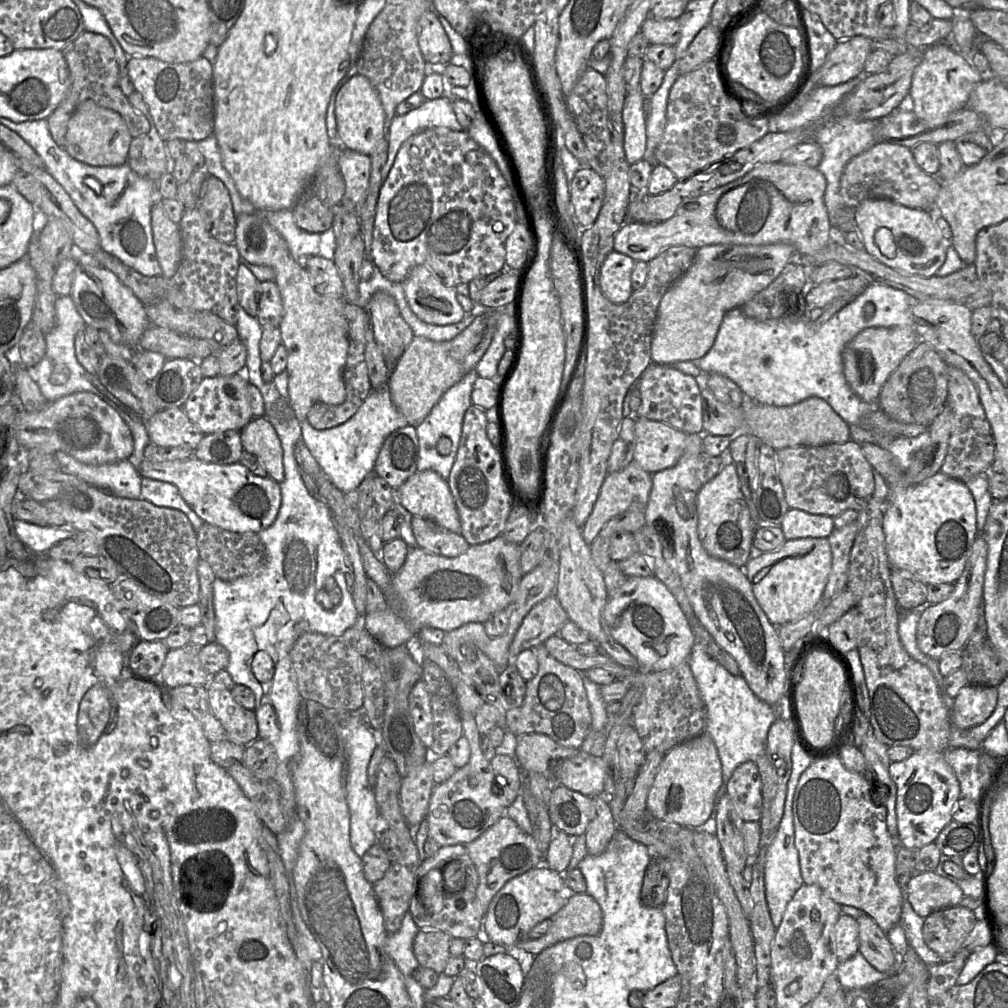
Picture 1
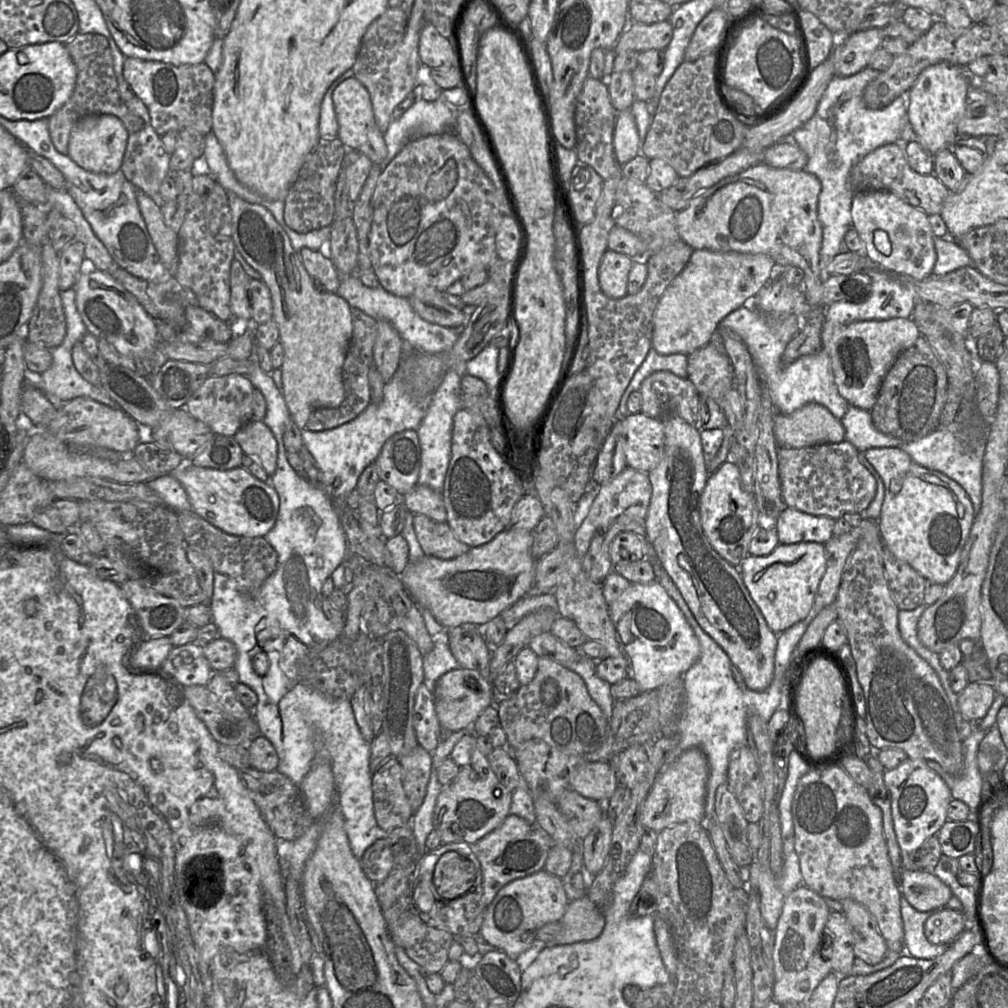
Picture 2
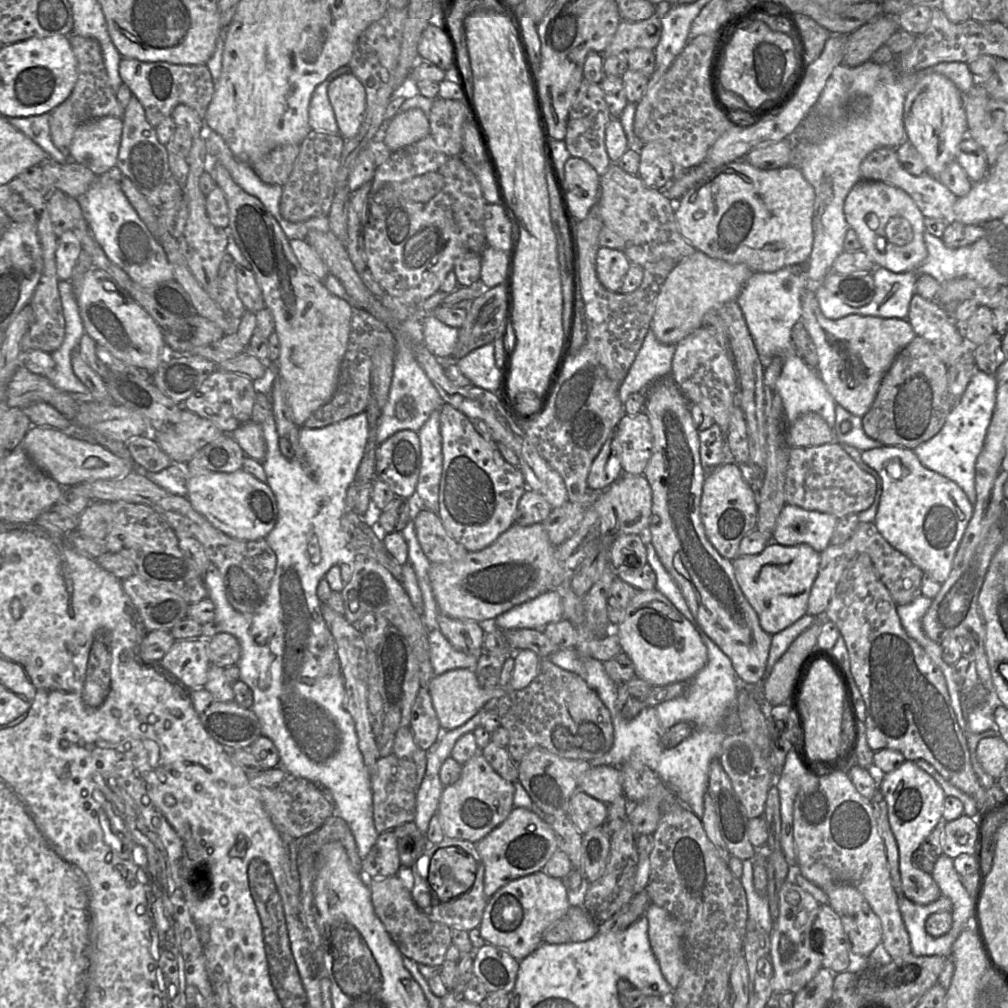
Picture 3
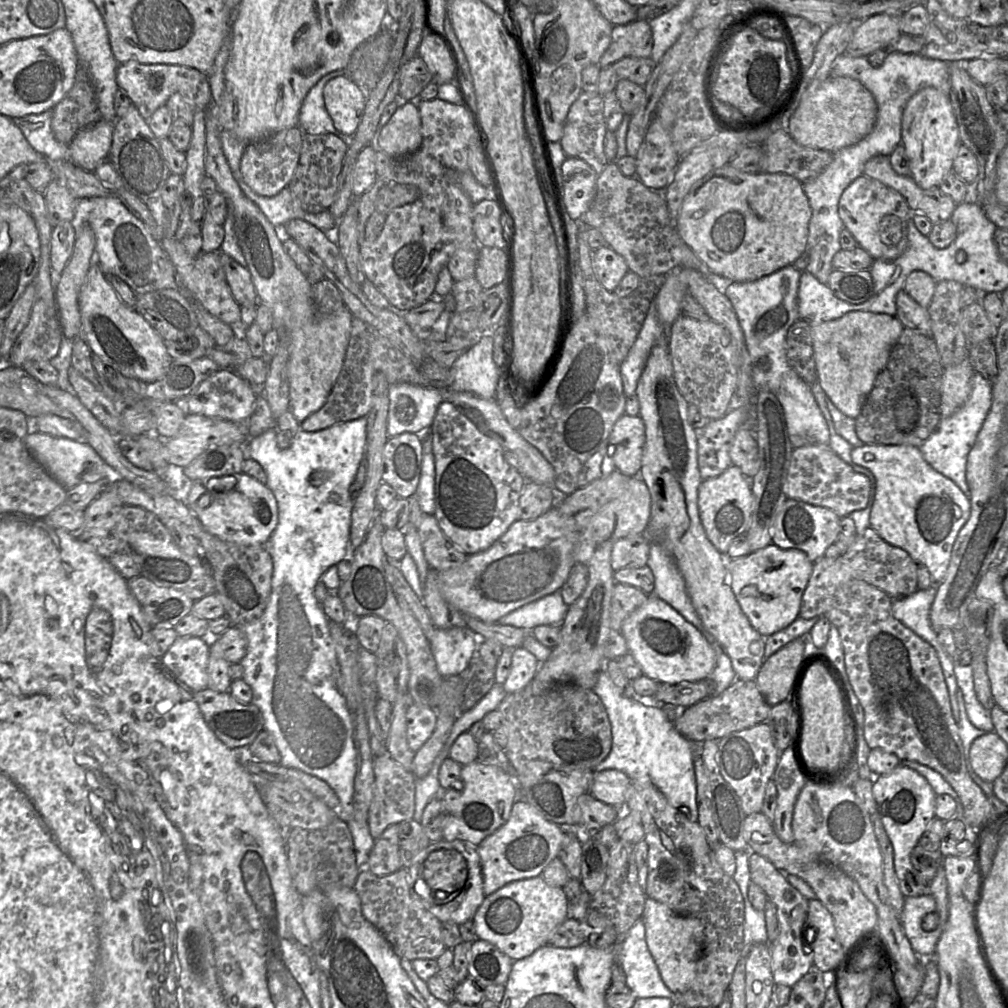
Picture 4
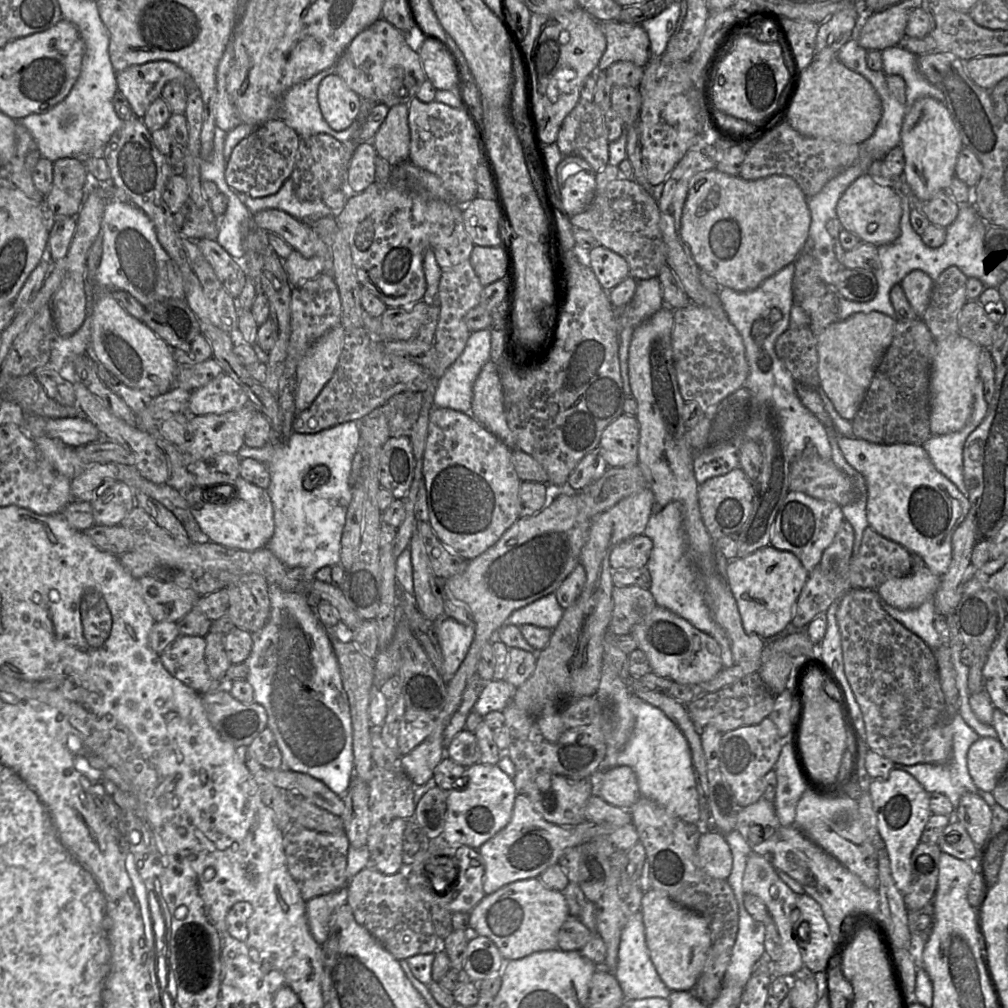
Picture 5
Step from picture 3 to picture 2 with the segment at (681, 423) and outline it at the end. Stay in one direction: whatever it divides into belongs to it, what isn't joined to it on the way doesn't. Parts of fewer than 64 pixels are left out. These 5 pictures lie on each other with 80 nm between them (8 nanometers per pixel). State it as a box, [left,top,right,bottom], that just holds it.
[644,417,778,691]

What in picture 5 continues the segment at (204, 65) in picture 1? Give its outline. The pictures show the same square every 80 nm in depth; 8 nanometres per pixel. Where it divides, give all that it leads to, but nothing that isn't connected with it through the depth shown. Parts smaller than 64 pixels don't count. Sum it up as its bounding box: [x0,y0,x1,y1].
[117,61,198,119]

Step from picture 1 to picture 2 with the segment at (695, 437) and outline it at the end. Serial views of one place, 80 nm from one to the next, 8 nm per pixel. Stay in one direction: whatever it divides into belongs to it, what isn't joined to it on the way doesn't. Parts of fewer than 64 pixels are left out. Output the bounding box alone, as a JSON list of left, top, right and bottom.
[622,412,664,473]

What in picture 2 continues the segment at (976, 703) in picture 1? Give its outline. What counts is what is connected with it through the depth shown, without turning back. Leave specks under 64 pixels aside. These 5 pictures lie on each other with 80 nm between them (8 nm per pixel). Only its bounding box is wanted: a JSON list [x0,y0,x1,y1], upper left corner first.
[958,682,996,723]

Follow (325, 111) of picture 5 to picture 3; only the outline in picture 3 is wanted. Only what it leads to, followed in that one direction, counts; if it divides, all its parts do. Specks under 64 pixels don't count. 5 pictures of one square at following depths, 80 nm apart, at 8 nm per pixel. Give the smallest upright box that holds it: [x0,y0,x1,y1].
[327,73,366,140]

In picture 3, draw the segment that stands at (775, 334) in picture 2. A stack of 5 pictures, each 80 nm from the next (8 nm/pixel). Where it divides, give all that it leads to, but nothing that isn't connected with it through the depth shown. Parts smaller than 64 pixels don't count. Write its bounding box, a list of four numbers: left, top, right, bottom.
[776,353,837,428]

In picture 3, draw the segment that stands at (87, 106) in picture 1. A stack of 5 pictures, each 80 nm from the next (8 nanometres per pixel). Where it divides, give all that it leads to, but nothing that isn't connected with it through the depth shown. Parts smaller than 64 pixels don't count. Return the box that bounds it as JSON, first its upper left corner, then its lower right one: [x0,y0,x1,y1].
[69,117,122,175]

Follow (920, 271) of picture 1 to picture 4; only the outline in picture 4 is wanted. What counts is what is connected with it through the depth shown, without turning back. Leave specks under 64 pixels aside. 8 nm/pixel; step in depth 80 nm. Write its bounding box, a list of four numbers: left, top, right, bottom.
[838,175,913,261]

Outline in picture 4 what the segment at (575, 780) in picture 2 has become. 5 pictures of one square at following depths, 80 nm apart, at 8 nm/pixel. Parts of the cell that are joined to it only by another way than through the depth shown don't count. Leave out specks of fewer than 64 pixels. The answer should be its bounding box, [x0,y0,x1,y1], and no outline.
[589,770,630,808]

